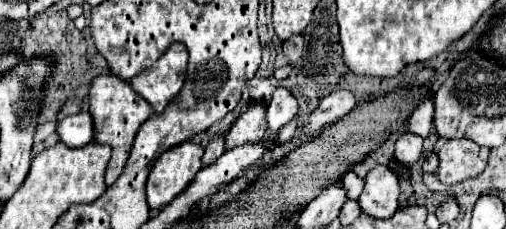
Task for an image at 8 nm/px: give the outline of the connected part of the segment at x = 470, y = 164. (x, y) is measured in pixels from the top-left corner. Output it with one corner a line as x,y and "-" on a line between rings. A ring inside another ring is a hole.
446,140
438,150
438,178
446,186
454,186
468,178
476,178
486,162
478,156
480,146
472,140

